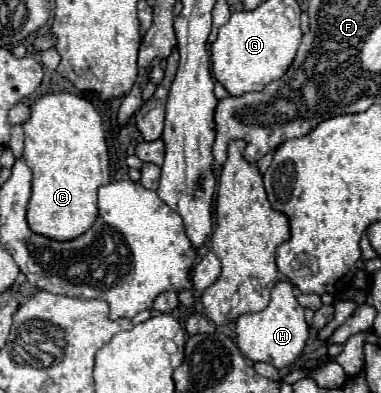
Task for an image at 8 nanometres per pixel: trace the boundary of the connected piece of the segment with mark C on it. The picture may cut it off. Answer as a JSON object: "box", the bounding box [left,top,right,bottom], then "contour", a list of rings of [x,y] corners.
{"box":[23,92,111,242],"contour":[[[69,92],[45,94],[31,110],[31,118],[23,124],[23,158],[33,172],[27,222],[35,234],[67,242],[93,226],[97,220],[97,188],[111,182],[103,120],[91,102]]]}

